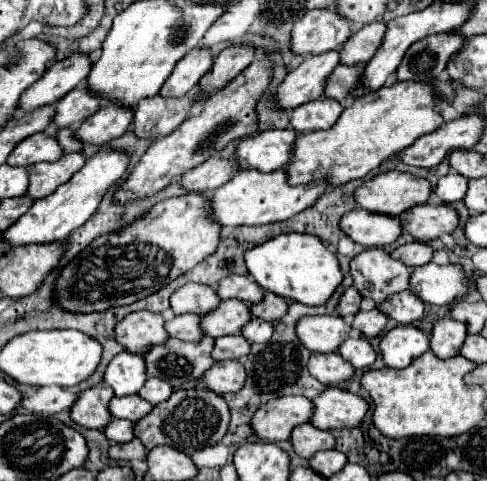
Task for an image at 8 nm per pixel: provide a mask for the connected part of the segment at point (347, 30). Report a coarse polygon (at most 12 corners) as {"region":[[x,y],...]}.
{"region":[[332,9],[306,13],[292,29],[292,51],[340,49],[352,25]]}

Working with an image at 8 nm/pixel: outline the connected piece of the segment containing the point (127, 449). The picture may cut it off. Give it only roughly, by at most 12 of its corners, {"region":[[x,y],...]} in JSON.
{"region":[[134,439],[116,443],[108,455],[116,461],[146,459],[144,445]]}

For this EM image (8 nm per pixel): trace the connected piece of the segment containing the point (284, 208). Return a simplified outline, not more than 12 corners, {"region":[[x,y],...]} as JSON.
{"region":[[284,169],[238,171],[212,193],[222,225],[266,225],[298,215],[324,181],[288,185]]}

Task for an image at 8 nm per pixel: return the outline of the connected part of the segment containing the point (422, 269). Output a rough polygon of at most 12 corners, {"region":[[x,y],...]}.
{"region":[[426,263],[412,271],[410,291],[448,305],[466,293],[460,265]]}

